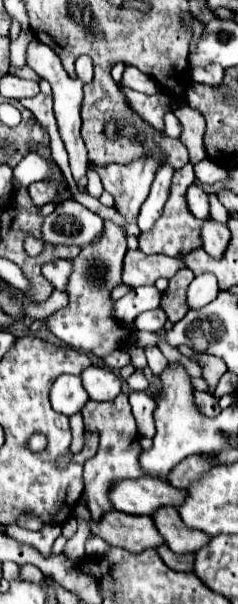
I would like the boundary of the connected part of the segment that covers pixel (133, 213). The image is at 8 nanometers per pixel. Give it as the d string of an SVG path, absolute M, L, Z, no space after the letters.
M142 157L128 165L106 165L106 167L98 167L88 161L86 169L98 173L104 191L108 191L116 201L114 203L116 211L124 217L126 223L134 223L142 203L148 197L154 173L160 165L162 165L160 159Z

